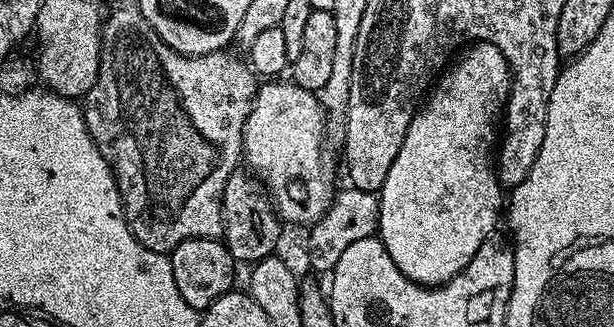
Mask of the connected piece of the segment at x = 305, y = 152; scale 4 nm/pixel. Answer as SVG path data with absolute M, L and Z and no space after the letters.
M294 82L258 85L251 113L243 127L243 156L248 169L263 181L280 221L312 226L331 208L331 160L323 149L323 107L316 93Z

